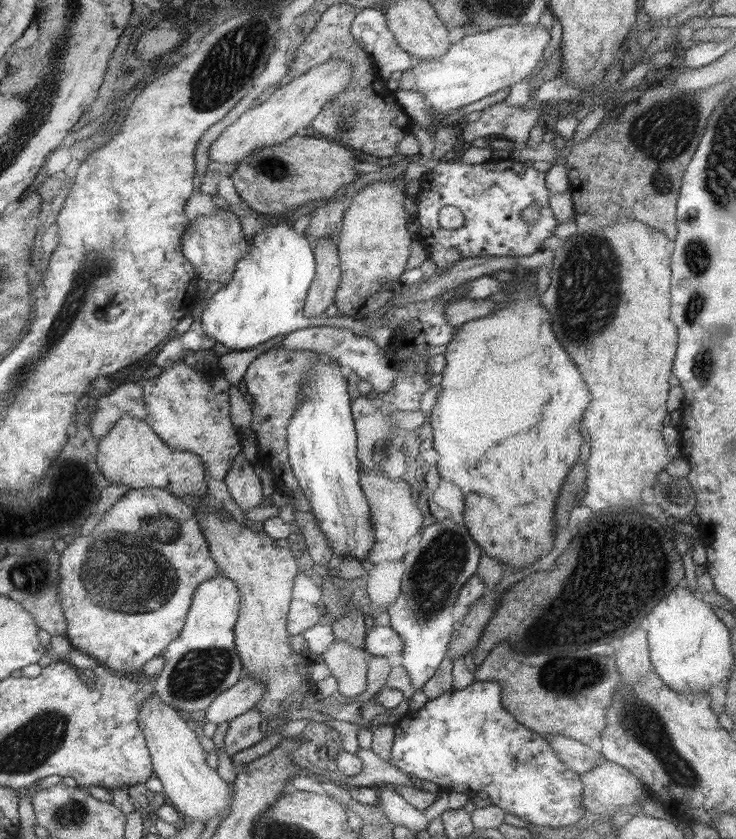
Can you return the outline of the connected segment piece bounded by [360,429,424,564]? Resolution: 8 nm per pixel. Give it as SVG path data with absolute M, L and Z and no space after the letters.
M396 430L389 432L388 436L380 439L374 447L374 464L376 464L376 473L360 467L360 486L370 504L370 522L372 522L372 530L374 530L374 545L370 551L370 562L378 564L382 561L402 561L406 556L407 544L412 536L418 534L418 530L422 526L424 515L416 501L412 498L412 489L410 485L400 478L398 481L392 481L390 477L384 475L384 471L380 469L380 460L386 456L386 450L392 446L392 442L401 437L408 442L409 437L397 432Z

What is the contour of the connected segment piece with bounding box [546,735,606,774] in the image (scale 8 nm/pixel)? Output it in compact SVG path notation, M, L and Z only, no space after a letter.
M550 735L546 740L554 750L555 756L566 764L566 768L578 774L584 774L606 760L601 752L592 750L588 745L581 744L570 736Z

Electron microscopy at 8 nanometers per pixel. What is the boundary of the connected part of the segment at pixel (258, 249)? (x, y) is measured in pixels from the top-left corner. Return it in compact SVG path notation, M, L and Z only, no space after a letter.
M292 219L262 229L254 236L248 253L236 261L232 279L213 296L204 296L200 292L198 302L202 303L200 316L202 329L210 339L224 344L232 351L243 351L280 334L288 334L314 325L316 321L306 317L303 310L308 291L315 278L315 271L316 260L312 243L309 242L306 232L296 232Z

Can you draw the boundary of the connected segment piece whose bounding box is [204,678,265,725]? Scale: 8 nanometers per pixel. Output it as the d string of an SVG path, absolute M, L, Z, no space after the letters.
M242 678L222 694L219 694L204 710L204 722L217 725L230 722L248 712L264 694L265 684L256 678Z

